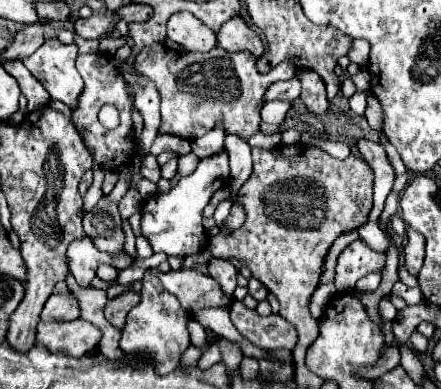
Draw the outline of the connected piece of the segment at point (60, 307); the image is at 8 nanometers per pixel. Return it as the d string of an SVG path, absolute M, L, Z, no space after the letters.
M52 294L42 310L42 322L64 322L76 318L80 318L80 306L74 294Z

